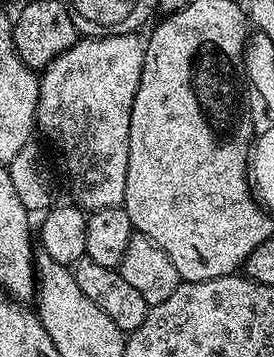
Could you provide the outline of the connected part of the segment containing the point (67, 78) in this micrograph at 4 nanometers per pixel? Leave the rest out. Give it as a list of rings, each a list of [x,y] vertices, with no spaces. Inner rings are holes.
[[[140,35],[95,36],[81,38],[40,73],[36,127],[57,147],[65,172],[69,175],[72,199],[82,209],[120,208],[125,203],[129,158],[131,106],[141,81],[146,41]]]

